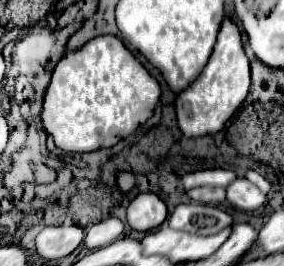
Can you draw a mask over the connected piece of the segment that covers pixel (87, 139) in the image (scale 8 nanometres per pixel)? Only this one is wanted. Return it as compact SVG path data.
M98 35L56 63L44 91L42 125L64 151L84 153L112 147L152 117L160 99L158 81L114 35Z

